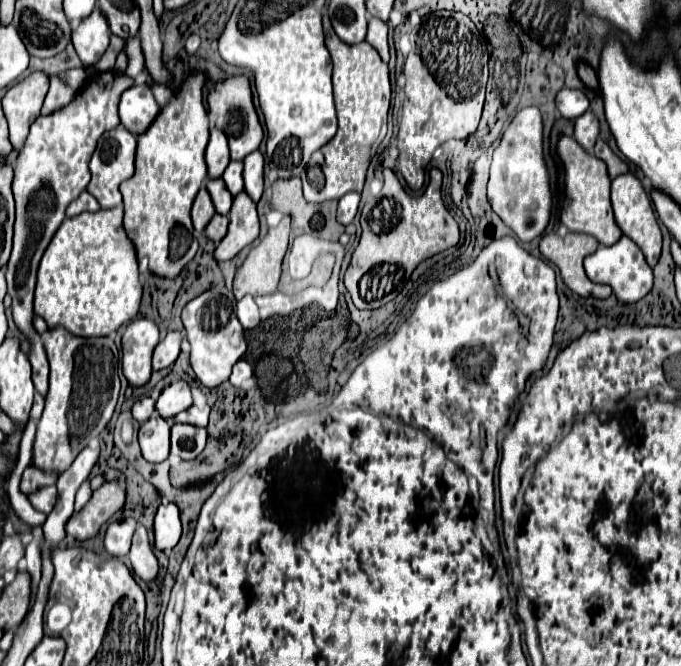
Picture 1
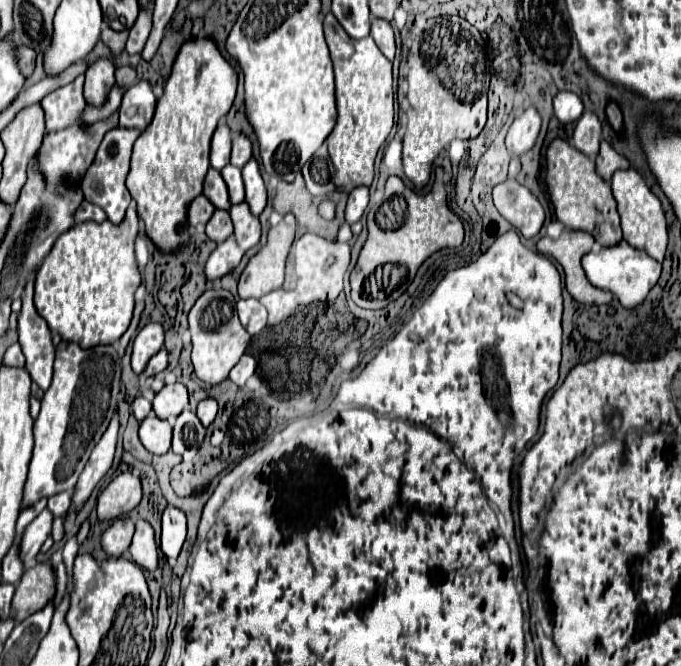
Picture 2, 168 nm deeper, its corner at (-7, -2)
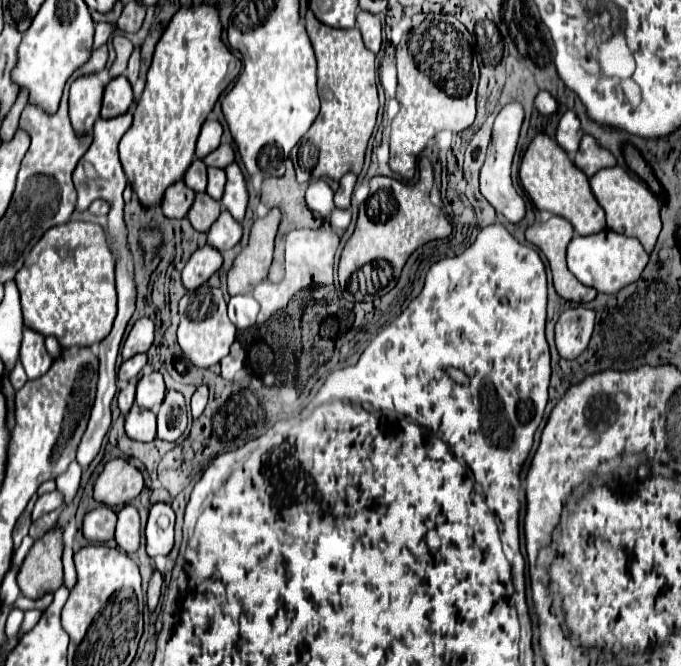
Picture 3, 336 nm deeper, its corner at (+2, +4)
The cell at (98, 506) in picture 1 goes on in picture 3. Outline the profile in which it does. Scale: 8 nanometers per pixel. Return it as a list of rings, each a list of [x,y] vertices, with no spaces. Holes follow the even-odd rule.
[[[111,459],[95,481],[93,497],[107,507],[119,507],[133,501],[143,489],[143,475],[125,459]]]

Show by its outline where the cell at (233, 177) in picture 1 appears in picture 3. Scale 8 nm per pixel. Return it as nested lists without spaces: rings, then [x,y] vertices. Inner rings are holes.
[[[209,167],[207,175],[209,175],[209,183],[207,183],[207,191],[205,193],[209,197],[213,197],[215,201],[219,201],[221,193],[223,193],[223,187],[225,187],[225,171],[217,169],[217,167]]]

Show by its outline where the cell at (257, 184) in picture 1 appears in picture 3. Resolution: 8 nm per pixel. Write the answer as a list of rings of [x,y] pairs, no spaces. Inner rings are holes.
[[[231,163],[225,167],[227,173],[227,183],[225,183],[225,193],[221,197],[221,205],[233,215],[235,221],[243,221],[245,217],[245,207],[247,207],[247,189],[245,189],[245,179],[237,163]]]

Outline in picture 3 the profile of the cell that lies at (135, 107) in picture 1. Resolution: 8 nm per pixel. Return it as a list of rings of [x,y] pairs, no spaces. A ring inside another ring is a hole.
[[[119,75],[119,77],[111,79],[105,85],[103,105],[101,105],[101,117],[103,119],[117,117],[117,115],[125,113],[131,103],[133,103],[133,89],[131,89],[127,77]]]

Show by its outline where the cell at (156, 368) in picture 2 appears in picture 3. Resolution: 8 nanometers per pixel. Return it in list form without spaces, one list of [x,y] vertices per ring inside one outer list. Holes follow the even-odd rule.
[[[143,353],[141,355],[135,355],[135,357],[127,359],[127,361],[123,361],[121,367],[119,367],[119,371],[117,371],[117,379],[119,381],[127,381],[131,377],[137,377],[145,363],[147,363],[147,355],[143,355]]]

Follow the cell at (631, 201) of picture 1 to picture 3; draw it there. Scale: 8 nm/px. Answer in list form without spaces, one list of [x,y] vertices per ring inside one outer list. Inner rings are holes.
[[[623,167],[601,169],[589,179],[589,183],[591,183],[595,199],[599,201],[599,205],[603,207],[603,211],[607,215],[607,227],[617,233],[637,237],[641,241],[643,249],[647,253],[651,253],[653,245],[657,241],[657,235],[661,231],[661,219],[659,219],[661,205],[659,205],[659,199],[651,193],[651,189],[645,183],[631,179]]]

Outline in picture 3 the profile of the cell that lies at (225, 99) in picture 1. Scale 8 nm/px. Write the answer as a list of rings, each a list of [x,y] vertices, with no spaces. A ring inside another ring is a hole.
[[[221,143],[213,153],[209,153],[207,157],[203,157],[203,163],[207,167],[219,167],[219,169],[225,169],[229,163],[233,163],[235,155],[233,155],[233,149],[225,143]]]

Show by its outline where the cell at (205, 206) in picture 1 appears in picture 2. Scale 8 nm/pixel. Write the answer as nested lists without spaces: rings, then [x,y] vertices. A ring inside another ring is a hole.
[[[200,194],[200,197],[196,197],[190,204],[188,209],[188,224],[196,226],[196,224],[202,221],[206,221],[207,223],[212,213],[214,213],[212,203],[204,197],[204,194]]]

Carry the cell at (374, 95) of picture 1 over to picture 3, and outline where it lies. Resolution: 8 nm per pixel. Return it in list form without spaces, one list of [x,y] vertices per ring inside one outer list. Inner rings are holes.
[[[313,11],[305,13],[305,25],[317,57],[317,89],[321,99],[321,111],[305,133],[305,141],[319,149],[311,179],[331,177],[339,181],[345,173],[359,175],[363,169],[367,141],[373,133],[379,109],[375,55],[363,45],[357,29],[327,27],[315,19]]]

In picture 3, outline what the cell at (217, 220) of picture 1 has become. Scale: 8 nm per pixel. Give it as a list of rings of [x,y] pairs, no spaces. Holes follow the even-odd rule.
[[[195,193],[195,201],[187,213],[187,219],[197,231],[209,231],[209,225],[213,225],[219,213],[221,213],[219,201],[213,201],[207,193]]]

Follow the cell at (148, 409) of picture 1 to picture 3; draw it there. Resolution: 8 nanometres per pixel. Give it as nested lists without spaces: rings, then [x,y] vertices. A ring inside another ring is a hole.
[[[121,389],[121,391],[119,391],[119,395],[117,395],[117,403],[119,403],[119,409],[121,409],[123,415],[129,413],[133,401],[135,401],[135,391],[129,391],[129,389]]]

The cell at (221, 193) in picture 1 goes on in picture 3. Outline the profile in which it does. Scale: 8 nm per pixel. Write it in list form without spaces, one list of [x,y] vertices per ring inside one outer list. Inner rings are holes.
[[[193,159],[193,163],[189,165],[189,169],[185,171],[183,183],[193,189],[193,191],[205,191],[205,181],[207,181],[207,167],[201,159]]]

